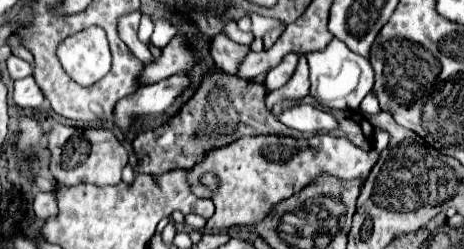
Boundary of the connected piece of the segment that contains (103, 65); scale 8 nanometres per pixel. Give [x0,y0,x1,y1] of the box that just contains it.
[57,27,111,85]

